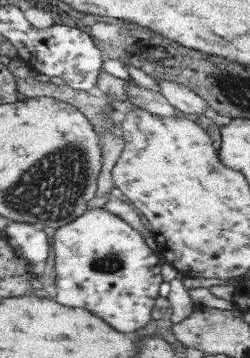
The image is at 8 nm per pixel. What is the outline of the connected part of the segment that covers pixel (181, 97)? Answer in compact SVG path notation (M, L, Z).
M158 78L156 82L160 86L160 92L178 111L186 114L204 114L210 108L202 96L198 96L194 90L190 90L190 86L178 83L176 79L170 82L170 80Z

